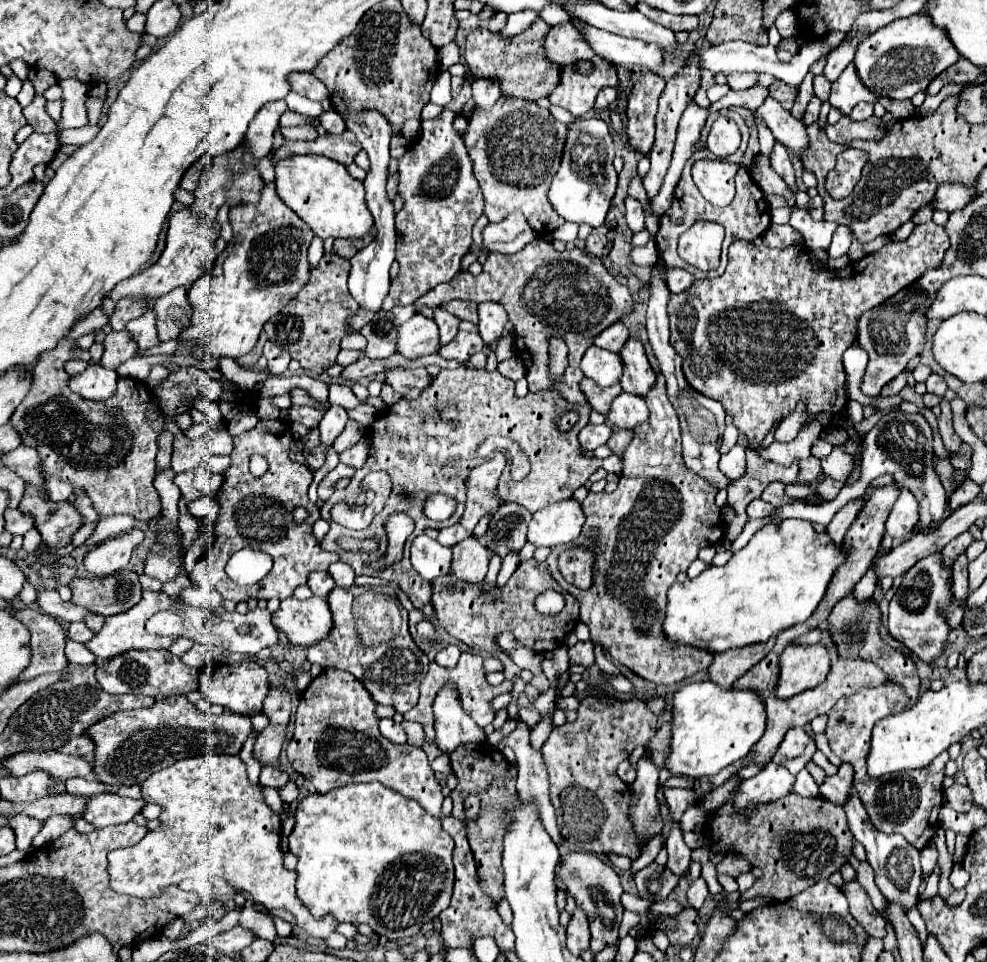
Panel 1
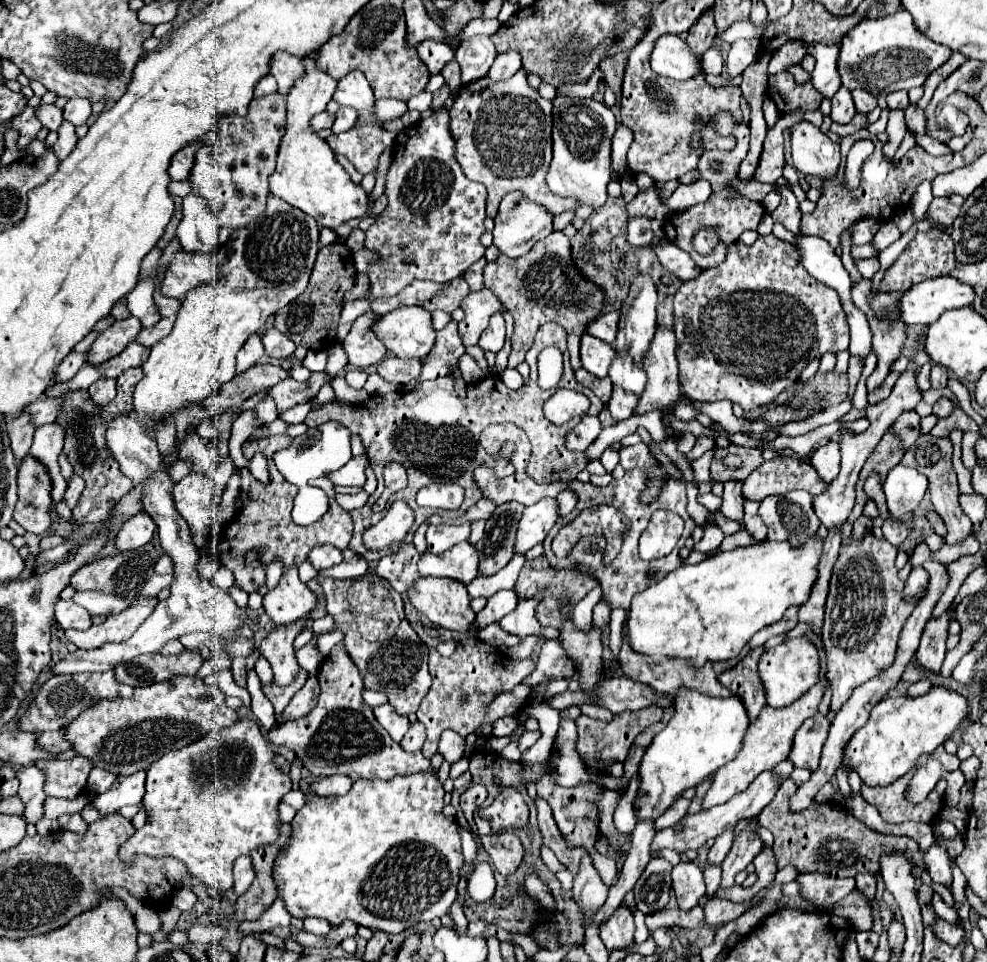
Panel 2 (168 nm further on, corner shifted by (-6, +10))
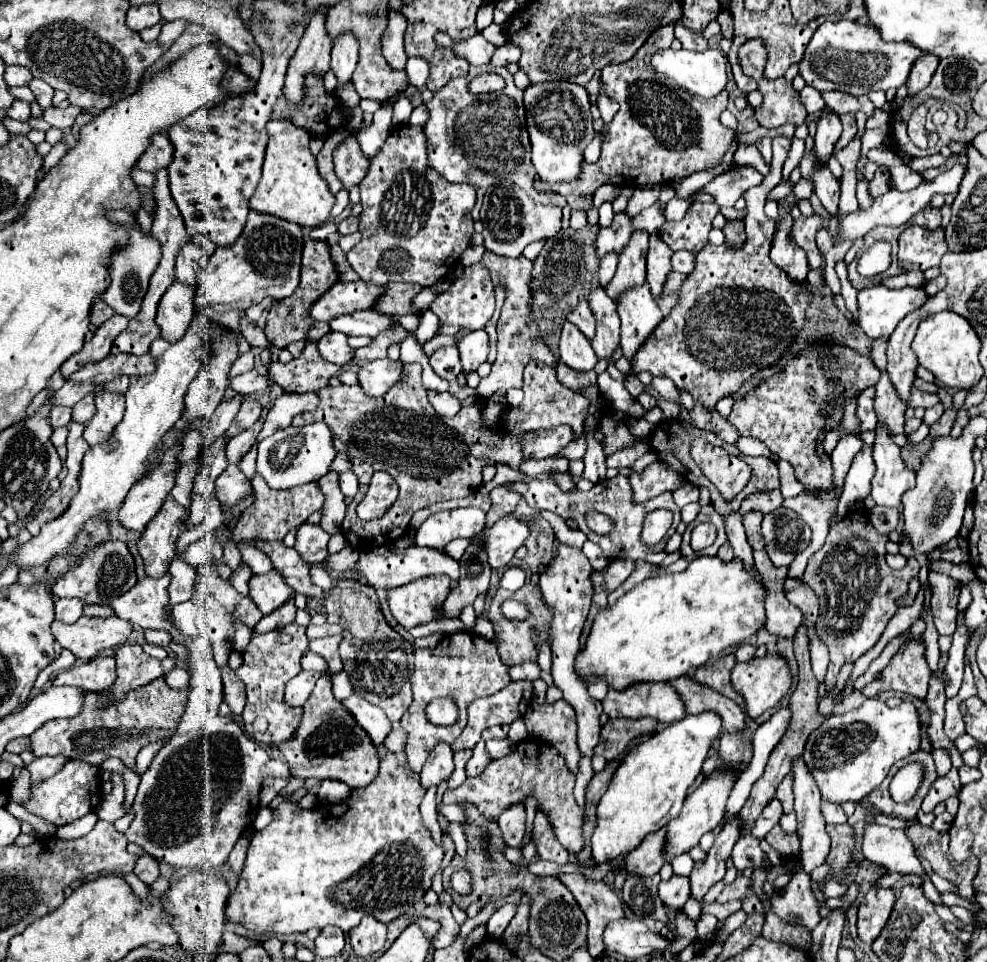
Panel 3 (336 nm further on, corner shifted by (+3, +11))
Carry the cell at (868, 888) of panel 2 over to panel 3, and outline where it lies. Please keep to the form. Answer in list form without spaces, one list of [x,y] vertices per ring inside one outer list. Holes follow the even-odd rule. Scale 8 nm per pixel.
[[[826,880],[824,886],[822,886],[824,898],[838,898],[844,890],[846,890],[846,886],[840,884],[840,882],[836,882],[836,880]]]

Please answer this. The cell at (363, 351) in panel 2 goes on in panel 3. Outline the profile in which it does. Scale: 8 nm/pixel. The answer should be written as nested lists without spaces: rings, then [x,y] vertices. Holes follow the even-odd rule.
[[[328,332],[316,344],[318,344],[320,356],[328,362],[346,366],[354,358],[354,350],[348,346],[348,336],[342,332]]]

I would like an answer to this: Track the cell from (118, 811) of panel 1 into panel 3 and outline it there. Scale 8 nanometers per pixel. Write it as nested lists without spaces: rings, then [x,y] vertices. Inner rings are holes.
[[[70,760],[60,774],[56,774],[50,780],[44,780],[40,784],[32,784],[30,786],[30,800],[24,804],[24,808],[42,818],[48,824],[54,826],[64,826],[70,824],[90,812],[94,812],[98,808],[98,804],[102,802],[102,782],[100,782],[100,768],[92,766],[88,762],[76,762]]]

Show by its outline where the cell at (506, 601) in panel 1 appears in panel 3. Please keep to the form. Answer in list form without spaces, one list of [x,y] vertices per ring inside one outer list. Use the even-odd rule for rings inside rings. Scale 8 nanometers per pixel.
[[[436,574],[388,590],[386,600],[396,622],[410,630],[418,624],[440,618],[440,606],[448,592],[450,578]]]

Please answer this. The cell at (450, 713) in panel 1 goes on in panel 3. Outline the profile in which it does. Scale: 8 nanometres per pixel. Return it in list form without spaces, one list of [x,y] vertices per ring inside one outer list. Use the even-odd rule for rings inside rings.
[[[438,744],[430,752],[430,756],[428,756],[428,760],[420,772],[420,784],[424,786],[424,790],[428,790],[428,788],[438,786],[444,780],[448,780],[452,776],[452,772],[454,772],[452,750],[448,744]]]

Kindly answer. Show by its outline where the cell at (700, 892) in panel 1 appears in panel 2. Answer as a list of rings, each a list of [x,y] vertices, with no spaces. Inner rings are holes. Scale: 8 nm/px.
[[[725,831],[725,835],[719,835],[719,837],[715,839],[715,845],[713,845],[713,847],[709,849],[709,853],[707,853],[709,863],[721,865],[723,859],[725,859],[725,855],[727,855],[729,849],[731,849],[731,843],[733,843],[733,831]]]

